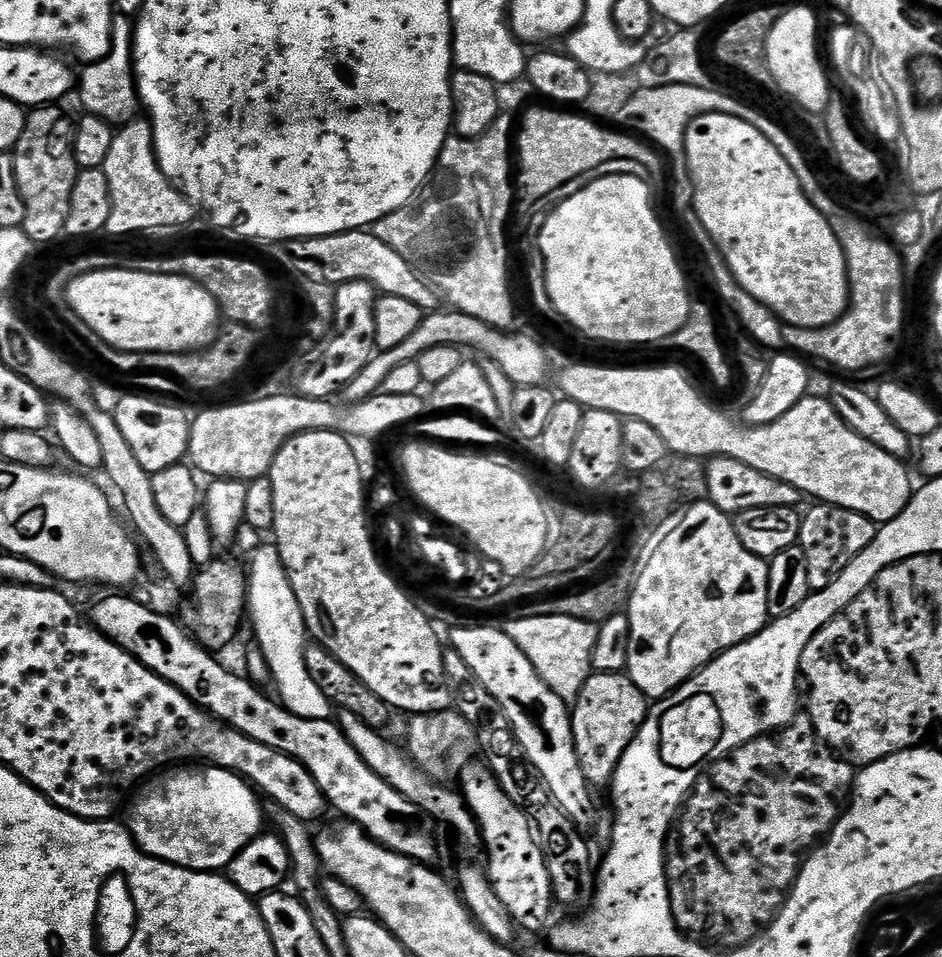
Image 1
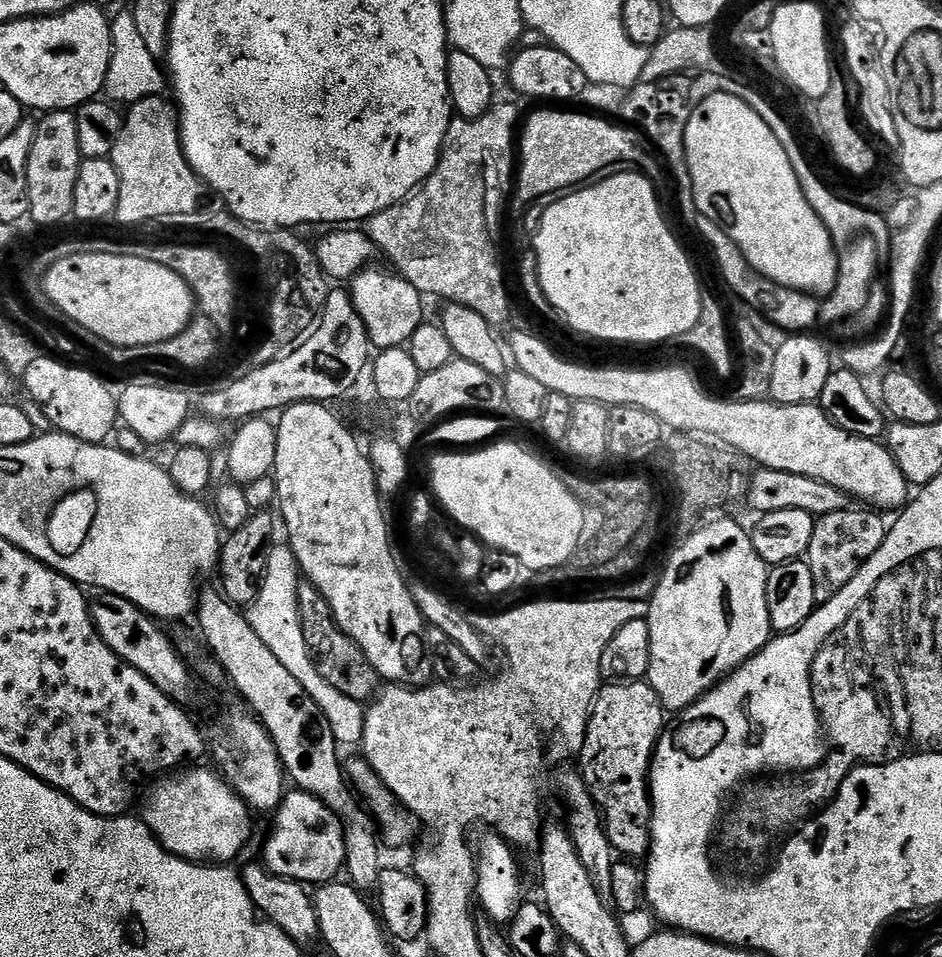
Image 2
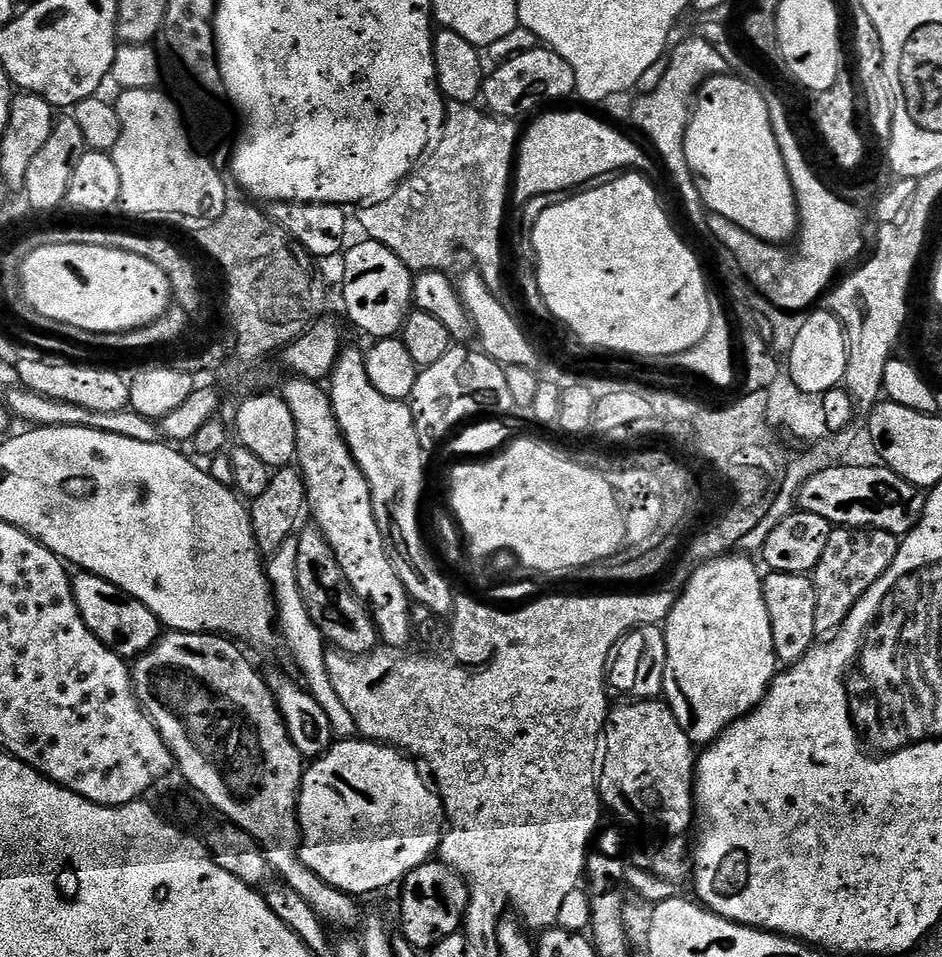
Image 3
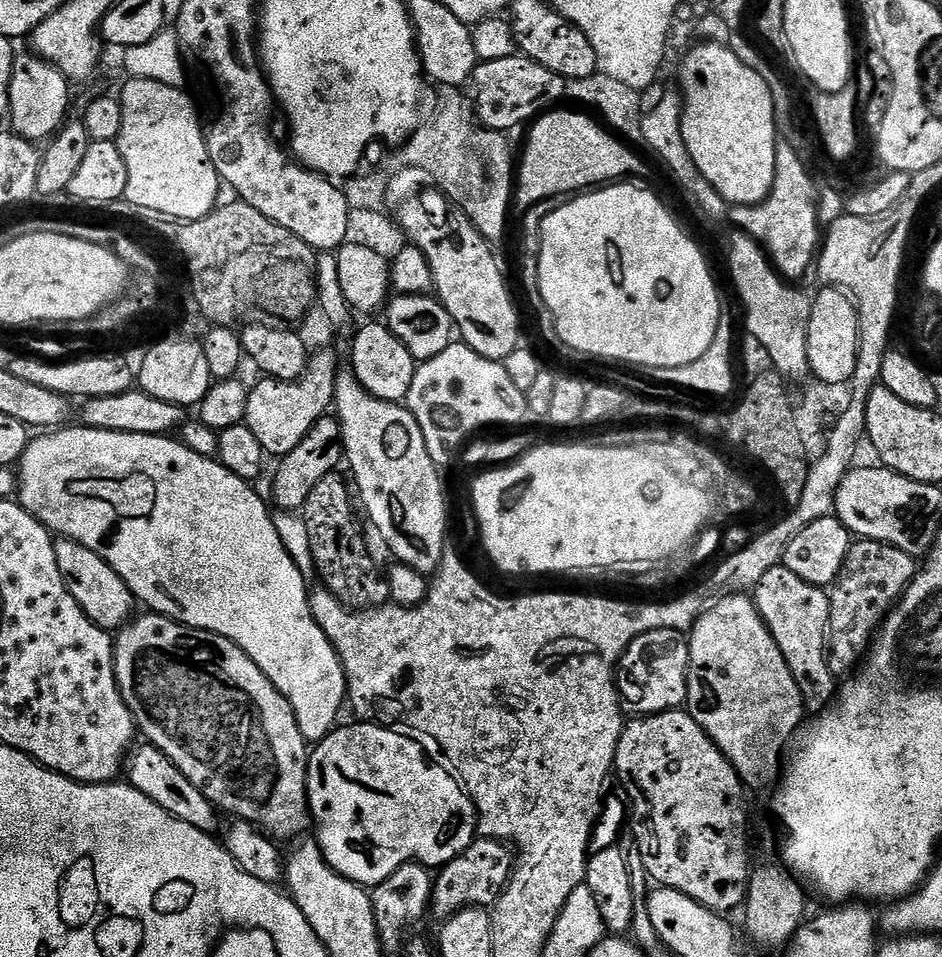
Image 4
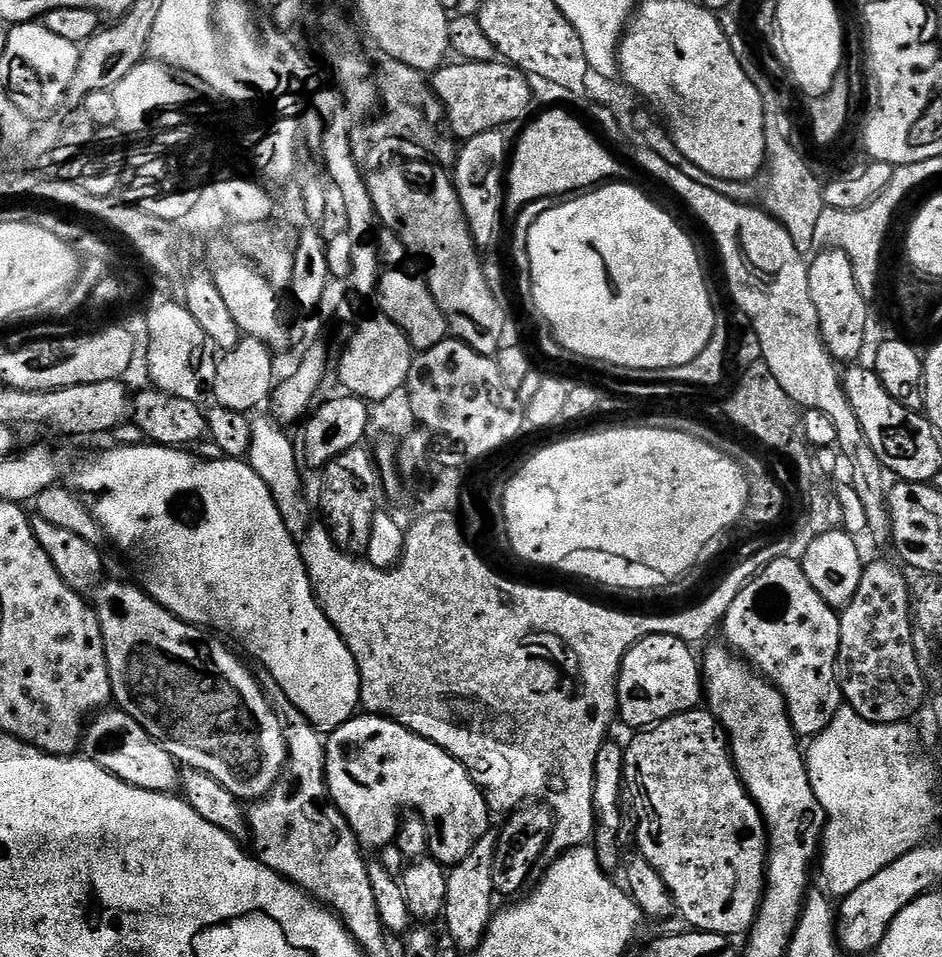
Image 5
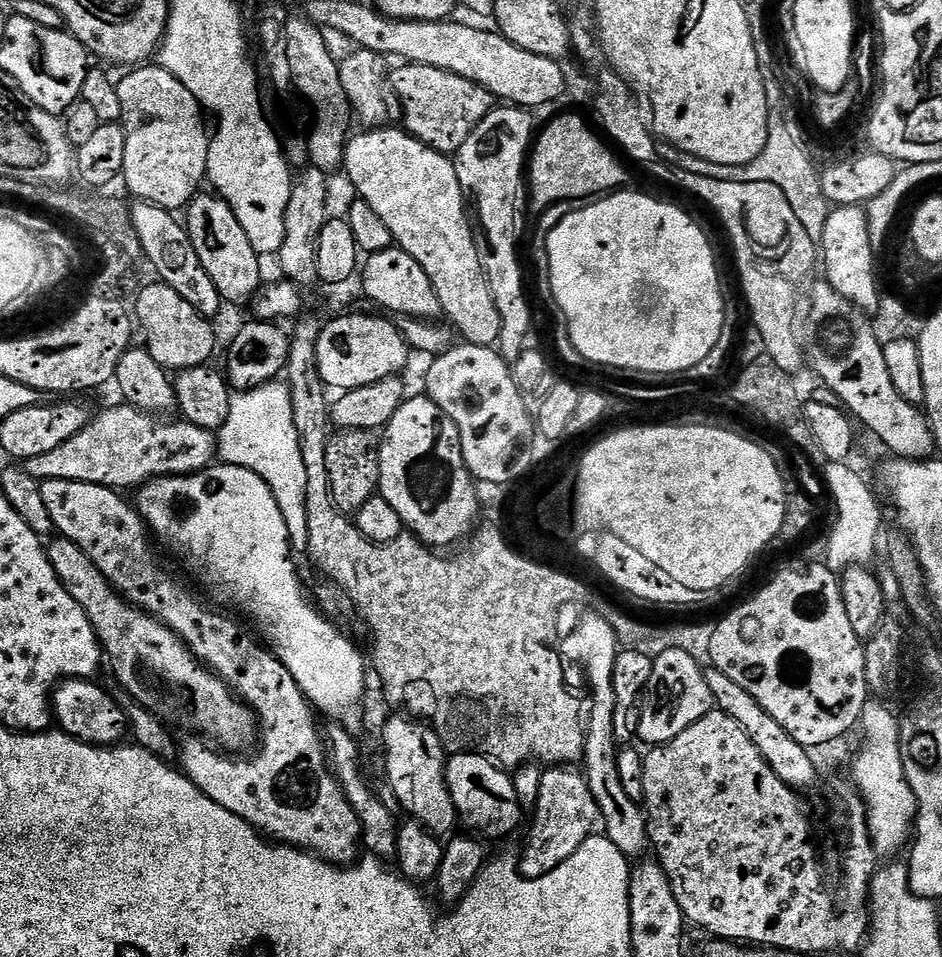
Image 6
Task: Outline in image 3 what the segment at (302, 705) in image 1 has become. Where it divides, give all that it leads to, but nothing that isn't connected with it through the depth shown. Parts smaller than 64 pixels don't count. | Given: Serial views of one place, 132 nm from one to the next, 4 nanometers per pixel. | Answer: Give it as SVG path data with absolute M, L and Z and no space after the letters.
M290 538L282 542L282 546L267 561L266 571L268 583L274 597L274 612L278 617L278 632L288 643L290 651L296 655L296 664L304 671L307 687L312 696L317 700L318 705L326 712L326 717L332 723L332 731L337 737L352 738L357 735L356 723L351 716L350 710L342 706L342 698L334 694L334 686L328 681L328 671L326 670L326 641L324 635L318 630L318 626L310 618L306 610L306 602L302 602L302 594L298 590L298 542L295 538Z

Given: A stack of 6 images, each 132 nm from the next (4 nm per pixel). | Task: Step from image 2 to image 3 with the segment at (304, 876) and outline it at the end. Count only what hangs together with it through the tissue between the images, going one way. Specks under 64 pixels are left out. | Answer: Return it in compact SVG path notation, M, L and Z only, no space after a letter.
M363 738L337 739L324 755L313 759L304 769L304 777L300 783L300 798L296 801L296 813L300 819L300 857L304 862L304 867L314 874L318 874L318 878L322 878L324 883L330 885L331 888L339 888L340 891L346 892L350 896L363 898L367 892L376 892L379 888L390 887L391 884L399 885L409 872L418 866L429 863L439 853L440 844L444 841L446 817L444 802L440 799L439 791L429 781L429 785L424 781L419 767L421 768L421 765L401 749Z

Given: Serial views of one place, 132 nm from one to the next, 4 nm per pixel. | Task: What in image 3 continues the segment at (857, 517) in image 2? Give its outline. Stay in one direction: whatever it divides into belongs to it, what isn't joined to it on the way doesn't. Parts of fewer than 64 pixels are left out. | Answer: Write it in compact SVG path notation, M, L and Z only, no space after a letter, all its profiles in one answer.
M833 527L830 542L818 558L818 566L810 574L816 591L814 630L817 639L825 640L840 627L850 610L866 594L876 579L892 565L900 549L901 537L881 528L841 528Z

